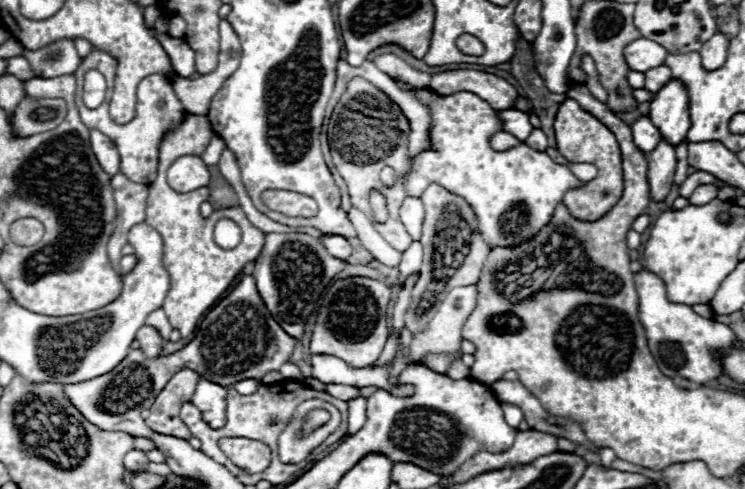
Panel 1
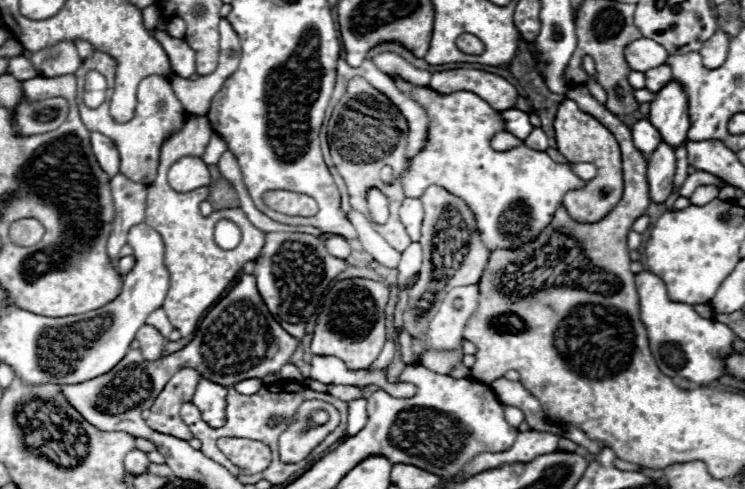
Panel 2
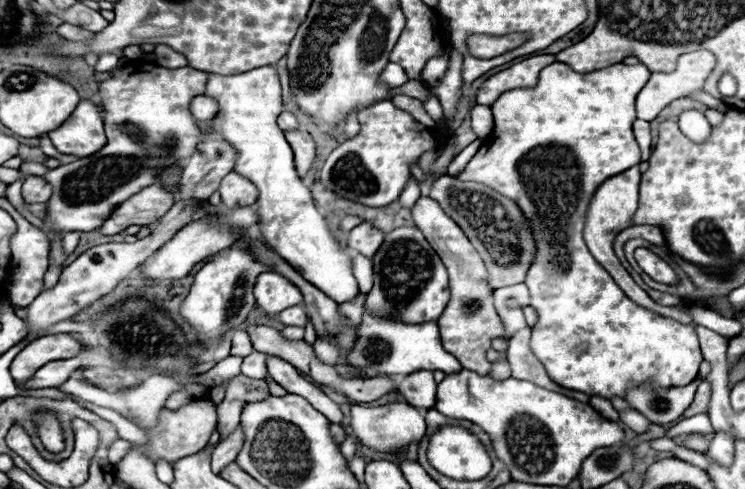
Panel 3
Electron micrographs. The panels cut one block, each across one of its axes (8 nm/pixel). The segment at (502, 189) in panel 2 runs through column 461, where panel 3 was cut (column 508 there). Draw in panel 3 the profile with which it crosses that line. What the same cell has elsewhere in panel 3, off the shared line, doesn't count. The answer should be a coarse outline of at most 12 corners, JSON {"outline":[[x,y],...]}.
{"outline":[[644,64],[492,104],[462,180],[514,198],[538,254],[530,346],[554,382],[686,386],[694,328],[634,304],[582,238],[640,164]]}

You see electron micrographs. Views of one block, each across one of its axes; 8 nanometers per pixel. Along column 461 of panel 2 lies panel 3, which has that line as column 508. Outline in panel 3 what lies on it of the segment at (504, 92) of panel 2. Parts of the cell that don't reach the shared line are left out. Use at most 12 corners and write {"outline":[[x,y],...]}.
{"outline":[[537,55],[490,76],[475,103],[492,106],[508,90],[536,86],[555,55]]}

